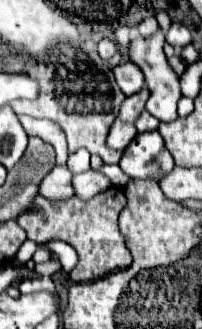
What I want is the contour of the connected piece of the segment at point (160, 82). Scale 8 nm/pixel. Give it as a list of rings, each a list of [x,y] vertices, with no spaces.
[[[155,33],[153,37],[135,37],[129,45],[129,57],[145,75],[145,83],[151,89],[151,97],[147,99],[147,111],[157,117],[159,121],[173,121],[177,117],[177,101],[181,97],[179,89],[179,75],[169,67],[167,57],[163,53],[163,33]]]

